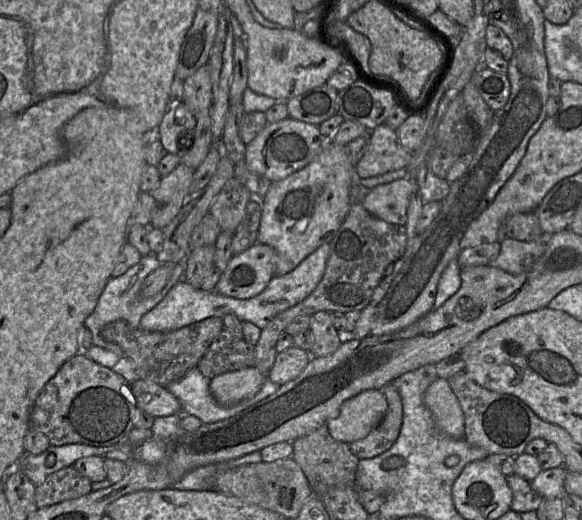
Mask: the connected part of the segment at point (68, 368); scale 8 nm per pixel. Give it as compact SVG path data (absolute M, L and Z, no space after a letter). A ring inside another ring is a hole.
M79 352L61 366L40 392L30 413L30 428L45 434L52 446L125 442L142 413L129 391L129 384L121 375Z

